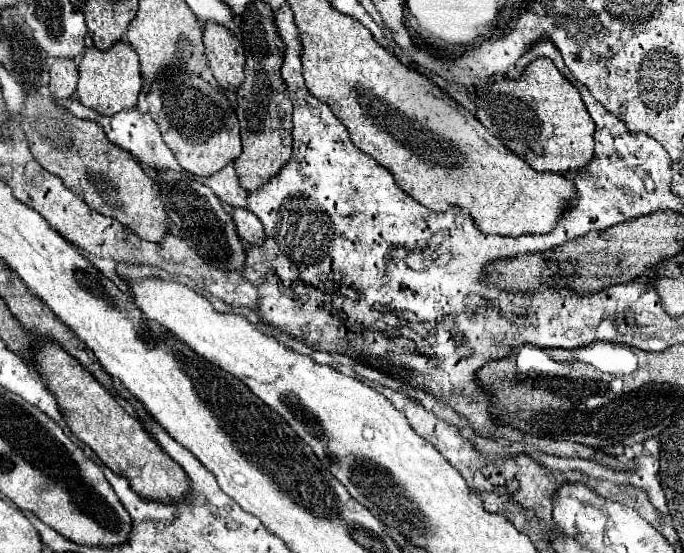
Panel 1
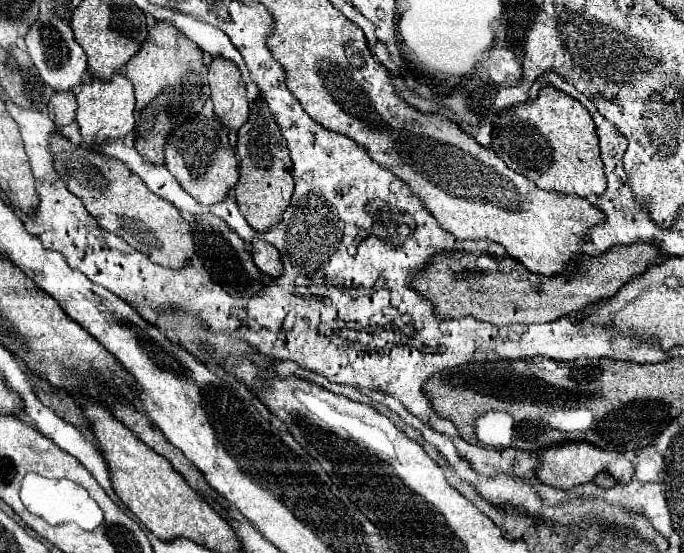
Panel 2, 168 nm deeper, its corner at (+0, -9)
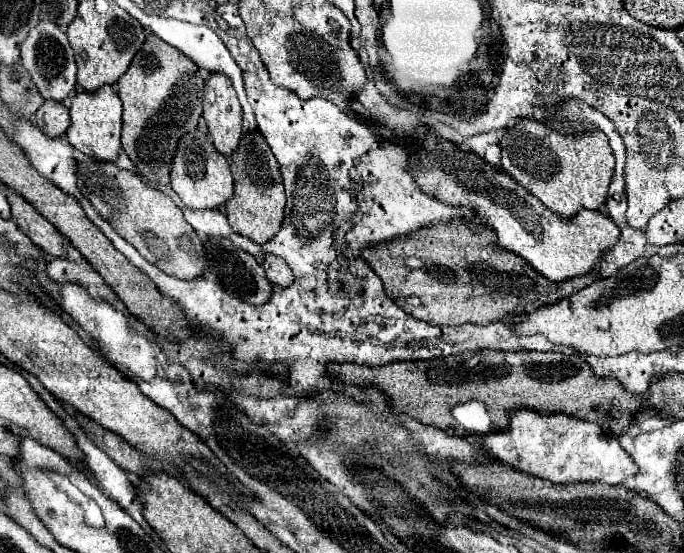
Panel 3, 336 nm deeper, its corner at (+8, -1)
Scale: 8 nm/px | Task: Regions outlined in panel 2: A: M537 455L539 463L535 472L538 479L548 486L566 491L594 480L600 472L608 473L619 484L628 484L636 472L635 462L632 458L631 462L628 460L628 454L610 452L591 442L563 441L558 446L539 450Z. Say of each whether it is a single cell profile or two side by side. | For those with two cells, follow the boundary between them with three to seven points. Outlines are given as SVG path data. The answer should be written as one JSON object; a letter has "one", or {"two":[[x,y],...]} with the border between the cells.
{"A":"one"}

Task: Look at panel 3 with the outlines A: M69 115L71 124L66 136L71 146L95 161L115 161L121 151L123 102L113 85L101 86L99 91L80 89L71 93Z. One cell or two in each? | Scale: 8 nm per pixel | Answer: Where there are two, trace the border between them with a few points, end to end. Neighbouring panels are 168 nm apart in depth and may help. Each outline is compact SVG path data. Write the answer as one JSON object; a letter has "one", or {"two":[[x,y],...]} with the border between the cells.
{"A":"one"}

